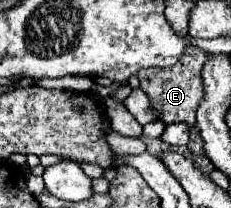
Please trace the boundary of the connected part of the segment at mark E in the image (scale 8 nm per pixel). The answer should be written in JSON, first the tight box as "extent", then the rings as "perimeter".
{"extent":[138,45,206,157],"perimeter":[[[186,45],[180,61],[176,65],[168,68],[147,68],[140,69],[138,79],[140,79],[140,89],[144,89],[144,93],[148,95],[154,111],[158,111],[158,119],[164,125],[172,125],[172,123],[186,123],[190,127],[190,143],[188,143],[188,151],[192,155],[198,157],[206,157],[204,153],[204,143],[200,137],[200,129],[196,125],[196,109],[200,107],[200,101],[204,99],[204,83],[202,83],[202,65],[206,61],[206,51],[194,47],[194,45]]]}

